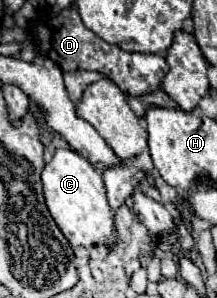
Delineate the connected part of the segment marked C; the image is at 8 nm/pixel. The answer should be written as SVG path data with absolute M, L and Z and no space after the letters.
M56 149L52 161L42 169L42 191L50 215L70 241L70 245L116 245L114 213L106 201L106 187L102 173L92 167L88 159L72 149Z

